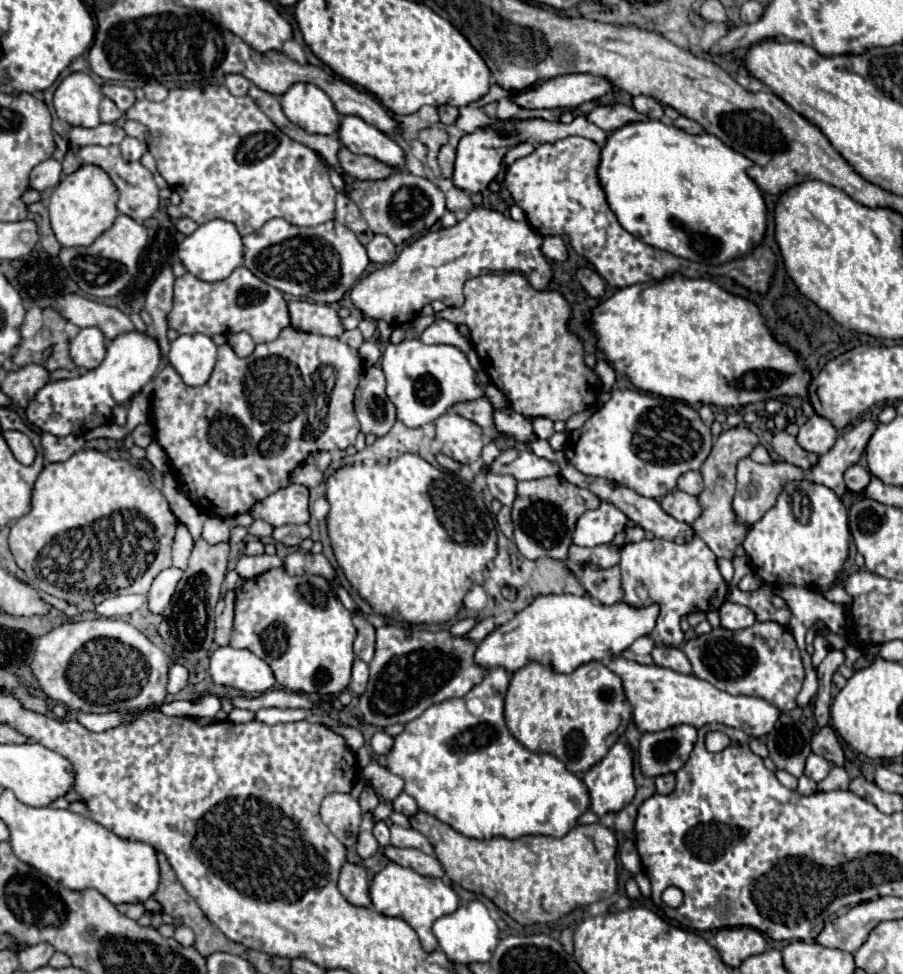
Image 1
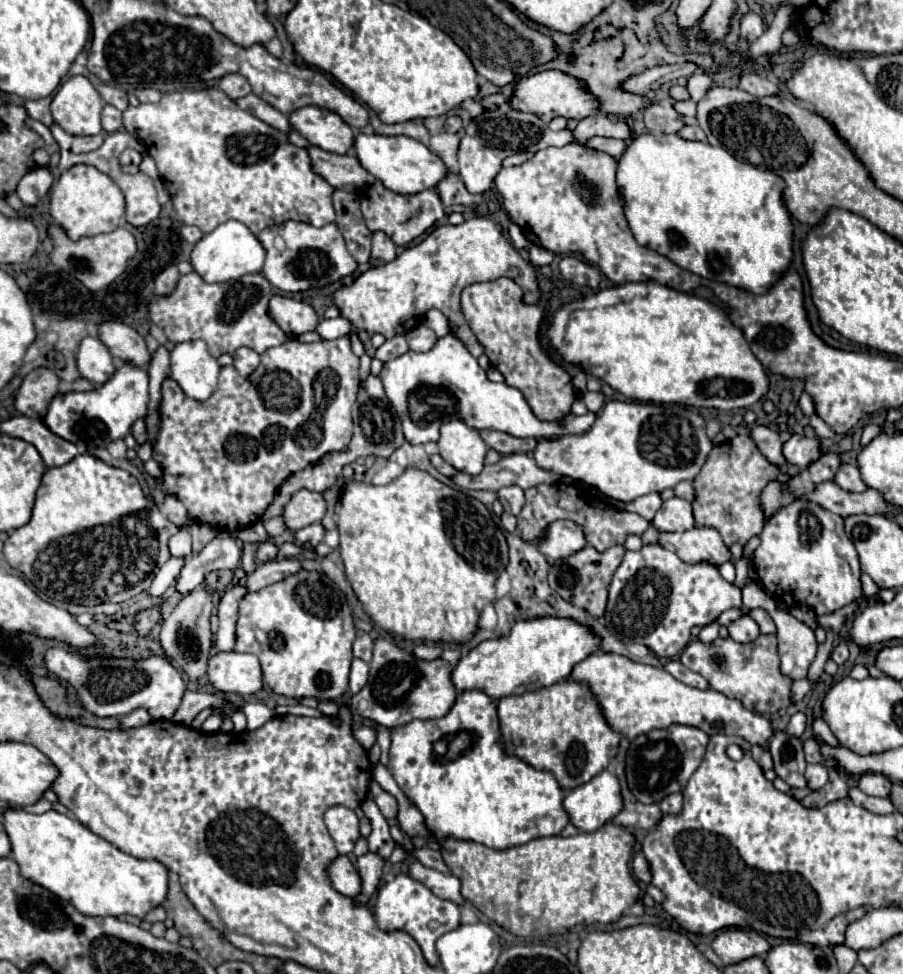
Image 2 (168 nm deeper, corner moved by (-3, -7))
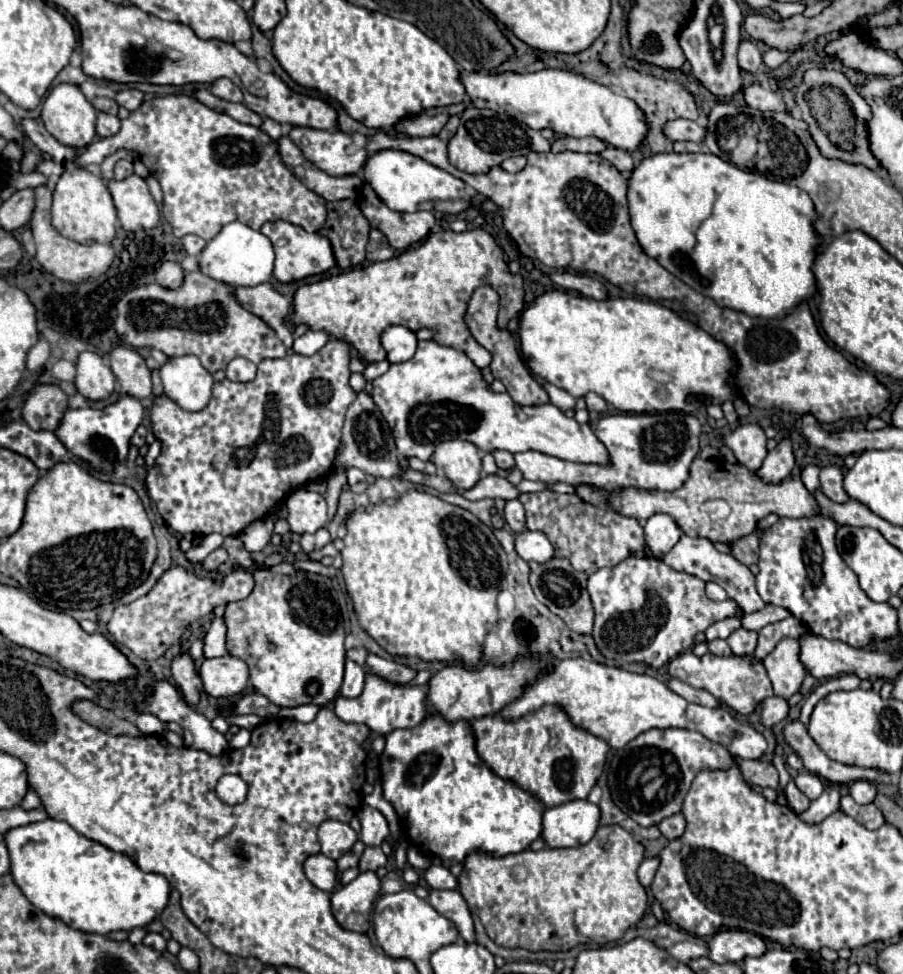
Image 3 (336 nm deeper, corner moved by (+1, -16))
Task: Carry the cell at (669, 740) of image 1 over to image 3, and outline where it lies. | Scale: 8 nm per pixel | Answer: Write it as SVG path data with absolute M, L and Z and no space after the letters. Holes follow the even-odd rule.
M683 728L647 730L631 740L625 748L617 750L611 760L609 788L613 802L641 826L653 826L659 820L681 812L685 794L699 770L729 768L731 754L703 734Z

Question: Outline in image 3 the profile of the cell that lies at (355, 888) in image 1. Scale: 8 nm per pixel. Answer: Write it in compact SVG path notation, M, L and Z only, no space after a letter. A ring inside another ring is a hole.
M315 854L309 856L305 860L305 874L311 880L313 886L317 886L323 892L333 892L337 882L339 882L339 874L337 874L337 862L323 856L323 854Z

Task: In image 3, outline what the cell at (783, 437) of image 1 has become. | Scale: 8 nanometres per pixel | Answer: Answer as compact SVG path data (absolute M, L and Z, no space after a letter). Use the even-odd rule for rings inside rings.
M741 424L723 442L733 450L737 462L749 470L759 470L767 456L767 436L759 424Z

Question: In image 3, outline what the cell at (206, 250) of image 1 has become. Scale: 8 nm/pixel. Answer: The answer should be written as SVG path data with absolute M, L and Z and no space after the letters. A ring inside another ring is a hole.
M231 222L221 228L221 232L207 242L203 252L199 254L199 270L219 282L225 282L233 288L239 286L257 286L263 282L271 280L273 272L273 244L269 242L267 236L263 236L257 230L251 230L249 226L241 222Z

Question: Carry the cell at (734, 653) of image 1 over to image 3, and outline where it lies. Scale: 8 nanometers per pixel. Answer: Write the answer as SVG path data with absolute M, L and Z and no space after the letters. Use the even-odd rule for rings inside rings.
M691 650L679 654L675 660L669 662L669 674L681 682L687 682L695 688L703 688L711 692L723 706L733 708L739 714L751 714L755 708L769 696L773 696L773 688L767 676L767 670L761 662L755 662L751 654L747 656L695 656Z

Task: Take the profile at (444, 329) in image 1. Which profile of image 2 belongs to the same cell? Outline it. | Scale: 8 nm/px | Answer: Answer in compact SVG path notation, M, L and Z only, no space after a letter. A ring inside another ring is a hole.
M417 325L405 333L411 351L429 351L435 345L435 333L427 325Z

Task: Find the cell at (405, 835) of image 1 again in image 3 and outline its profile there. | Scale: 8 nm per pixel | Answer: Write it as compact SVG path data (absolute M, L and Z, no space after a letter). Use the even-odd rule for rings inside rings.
M431 864L423 872L423 876L431 888L439 888L439 890L455 890L457 888L457 878L445 866Z

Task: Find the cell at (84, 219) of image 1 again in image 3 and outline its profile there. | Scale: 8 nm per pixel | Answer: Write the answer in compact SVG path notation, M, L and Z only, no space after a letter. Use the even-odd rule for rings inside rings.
M73 168L61 174L55 190L53 190L53 210L51 210L53 226L65 238L71 238L79 244L93 244L93 242L111 242L115 238L117 226L117 212L113 198L107 190L107 184L101 176L85 170Z

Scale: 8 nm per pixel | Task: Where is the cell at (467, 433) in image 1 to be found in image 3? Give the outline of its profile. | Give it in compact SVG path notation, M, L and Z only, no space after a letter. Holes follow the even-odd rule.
M467 440L441 442L431 460L461 490L473 488L481 478L479 450Z

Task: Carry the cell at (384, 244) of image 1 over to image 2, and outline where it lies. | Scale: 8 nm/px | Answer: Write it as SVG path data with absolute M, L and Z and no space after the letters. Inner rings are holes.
M375 231L373 233L373 249L371 249L371 257L379 259L379 261L391 261L397 255L397 247L395 243L383 233L383 231Z

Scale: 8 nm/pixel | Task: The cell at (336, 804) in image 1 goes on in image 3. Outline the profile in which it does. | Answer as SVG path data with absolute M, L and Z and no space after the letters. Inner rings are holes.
M325 820L319 826L319 844L321 852L333 860L341 858L357 842L357 832L339 820Z

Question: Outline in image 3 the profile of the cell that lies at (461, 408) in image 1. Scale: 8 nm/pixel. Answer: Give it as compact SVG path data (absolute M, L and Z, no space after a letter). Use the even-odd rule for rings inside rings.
M495 450L495 452L491 452L491 454L493 454L493 458L495 458L495 462L497 462L499 468L503 468L503 470L511 470L511 468L515 466L515 460L513 460L513 454L511 454L511 452Z

